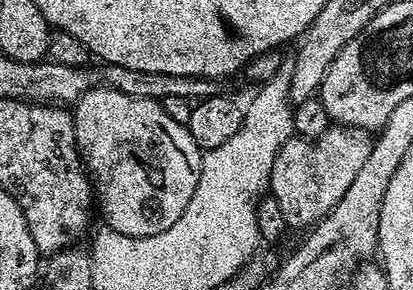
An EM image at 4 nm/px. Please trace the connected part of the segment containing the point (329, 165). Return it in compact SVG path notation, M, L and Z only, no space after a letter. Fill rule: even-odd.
M332 124L322 136L313 139L293 136L281 150L276 151L270 179L270 197L278 200L278 208L282 208L282 216L286 216L289 227L311 228L329 214L334 204L338 204L338 200L346 196L346 188L354 184L354 176L358 176L362 164L366 164L366 156L370 156L373 141L373 135L369 131L360 130L357 126Z

